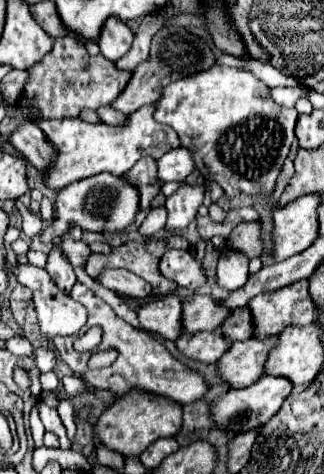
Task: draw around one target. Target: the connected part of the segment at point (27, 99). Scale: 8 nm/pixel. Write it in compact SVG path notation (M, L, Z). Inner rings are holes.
M72 34L54 40L54 48L36 66L28 68L30 78L18 100L22 106L36 106L42 110L42 118L72 118L82 108L96 110L98 106L112 104L128 86L132 72L118 70L116 64L102 54L90 56Z

